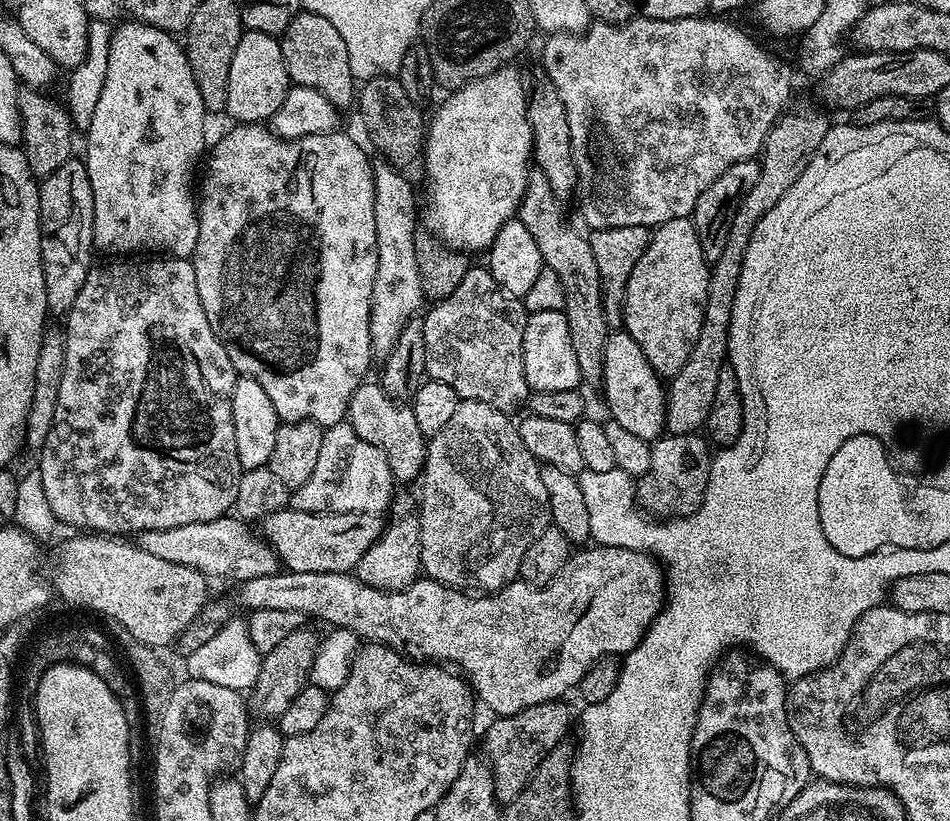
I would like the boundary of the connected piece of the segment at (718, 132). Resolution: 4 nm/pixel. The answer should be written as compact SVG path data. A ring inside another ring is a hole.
M640 14L627 20L625 24L592 22L582 32L554 32L545 39L548 40L544 44L544 72L548 75L545 77L552 83L554 90L558 90L562 106L566 106L576 167L575 195L580 196L580 216L589 224L589 229L646 226L655 230L674 218L689 219L702 190L706 190L706 186L710 186L710 182L714 182L718 174L730 170L734 162L755 160L759 157L768 131L776 125L793 99L792 68L784 60L775 60L770 53L759 48L742 29L735 28L724 20L727 19L717 18L712 14L673 20L659 20Z

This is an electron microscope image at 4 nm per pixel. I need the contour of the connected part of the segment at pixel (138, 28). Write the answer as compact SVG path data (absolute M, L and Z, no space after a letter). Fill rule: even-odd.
M131 18L125 19L125 23L119 29L118 27L113 31L112 41L110 42L110 54L108 55L108 61L106 62L106 83L102 85L102 95L98 98L98 106L94 106L94 114L92 115L92 121L88 127L86 133L86 139L88 139L88 156L86 155L86 163L88 165L88 173L90 174L90 186L92 187L92 193L94 194L94 222L92 223L92 243L95 251L109 252L109 257L116 258L119 252L136 252L132 254L167 254L172 258L188 258L191 257L193 250L196 248L198 242L198 222L200 221L198 215L198 196L194 191L194 184L192 188L192 175L196 172L196 163L201 160L206 152L206 144L204 148L204 116L206 117L206 109L202 102L202 94L198 94L198 82L194 82L194 74L190 70L190 62L188 56L185 54L181 41L177 39L173 33L164 32L160 28L154 27L152 24L144 24L140 20L133 20Z

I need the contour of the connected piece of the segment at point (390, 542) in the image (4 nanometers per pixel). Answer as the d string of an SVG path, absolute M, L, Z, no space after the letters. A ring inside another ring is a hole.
M400 490L393 495L390 505L392 521L389 519L384 525L384 532L362 554L354 574L366 586L374 586L383 592L397 592L406 586L410 586L421 575L420 559L422 558L422 542L420 541L420 518L418 515L418 500L408 490Z

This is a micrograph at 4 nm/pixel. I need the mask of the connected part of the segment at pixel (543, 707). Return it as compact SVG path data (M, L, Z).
M563 699L542 702L513 716L496 716L493 719L493 724L484 736L483 755L492 770L497 801L513 800L530 782L541 762L565 743L564 735L568 727L574 724L574 712L572 716L564 703Z

